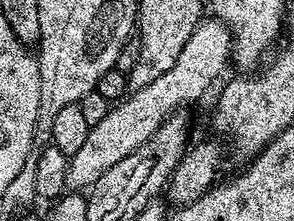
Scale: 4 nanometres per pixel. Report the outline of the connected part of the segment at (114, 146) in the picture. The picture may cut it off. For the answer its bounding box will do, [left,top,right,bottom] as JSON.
[67,19,231,191]

